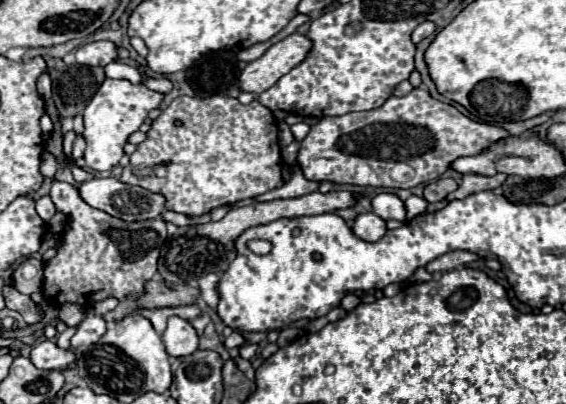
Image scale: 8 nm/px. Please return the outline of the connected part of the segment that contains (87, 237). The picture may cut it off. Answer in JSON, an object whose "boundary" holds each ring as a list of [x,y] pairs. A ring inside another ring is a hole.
{"boundary":[[[44,151],[40,173],[52,179],[50,197],[56,209],[68,217],[64,235],[56,243],[58,253],[44,265],[44,299],[54,305],[70,301],[90,307],[110,295],[118,297],[120,301],[126,297],[138,297],[144,289],[144,283],[156,273],[160,245],[168,237],[166,223],[162,219],[126,223],[110,217],[108,213],[86,205],[78,193],[78,185],[56,181],[56,169],[56,157],[50,151]]]}

